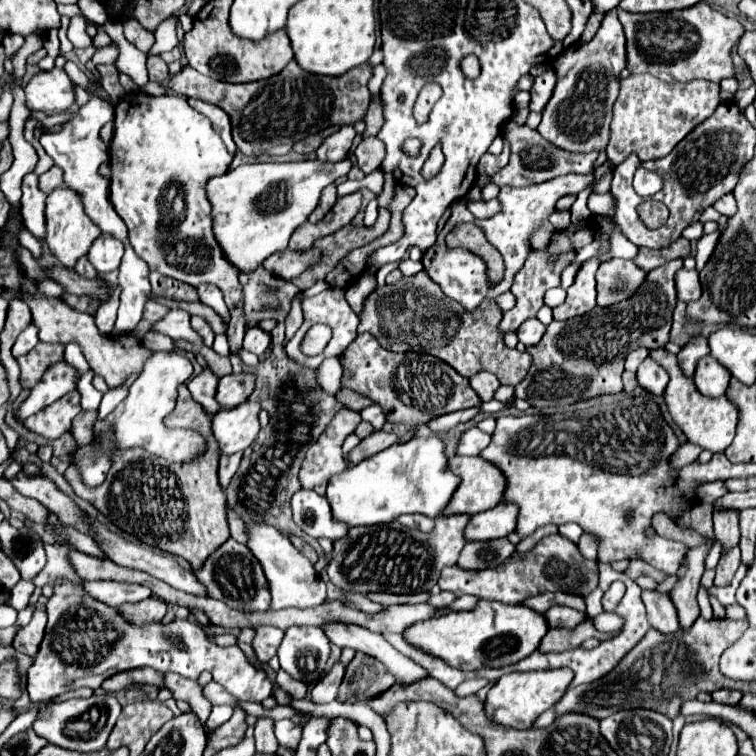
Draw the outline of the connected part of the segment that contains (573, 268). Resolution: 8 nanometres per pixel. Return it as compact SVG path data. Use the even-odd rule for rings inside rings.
M580 262L580 263L569 265L562 272L561 283L560 283L560 286L562 288L564 288L566 290L566 289L568 289L568 287L570 287L574 283L574 279L576 277L576 274L577 274L578 270L580 269L580 267L582 266L582 264L583 263Z

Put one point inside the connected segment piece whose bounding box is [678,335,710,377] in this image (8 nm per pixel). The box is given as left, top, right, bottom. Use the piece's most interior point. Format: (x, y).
(697, 347)

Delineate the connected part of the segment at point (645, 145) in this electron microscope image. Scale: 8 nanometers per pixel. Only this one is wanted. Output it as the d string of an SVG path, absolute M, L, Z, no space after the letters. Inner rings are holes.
M630 75L620 83L620 95L614 103L614 119L610 127L610 141L606 145L606 157L612 165L622 163L630 153L636 153L642 161L666 157L696 125L700 125L720 103L720 85L710 81L690 81L690 83L666 83L652 75Z

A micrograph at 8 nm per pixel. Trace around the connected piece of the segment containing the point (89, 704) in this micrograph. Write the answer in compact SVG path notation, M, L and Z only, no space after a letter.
M104 689L94 691L90 699L68 699L58 705L48 705L38 713L38 719L34 721L34 733L42 739L46 739L52 745L58 745L68 751L82 751L92 753L106 747L108 735L120 715L120 703L112 693L106 693Z

